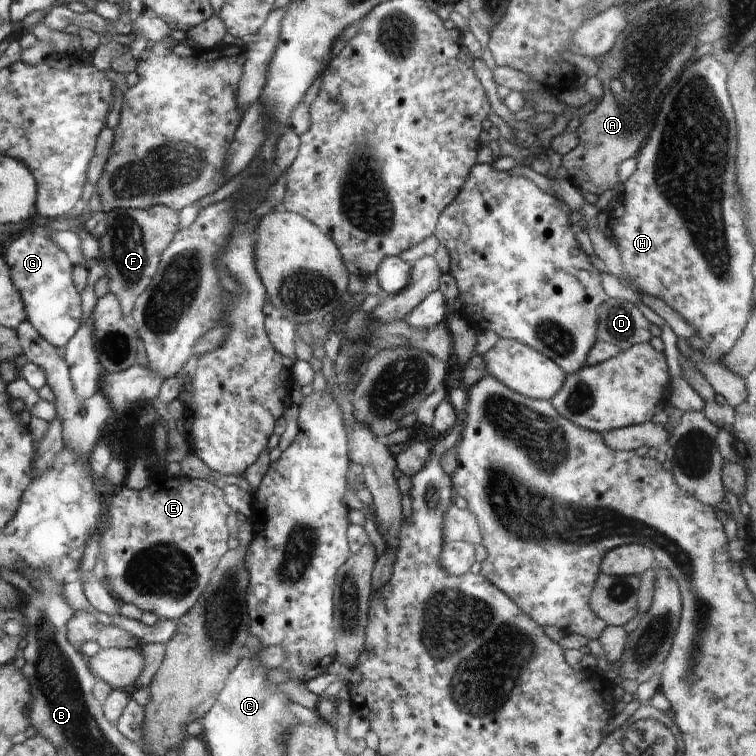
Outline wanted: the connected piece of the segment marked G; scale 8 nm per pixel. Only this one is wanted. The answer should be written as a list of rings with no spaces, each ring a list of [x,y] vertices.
[[[37,226],[32,232],[34,233],[25,229],[24,234],[6,248],[6,264],[10,266],[13,285],[21,291],[21,297],[26,302],[26,314],[29,316],[27,320],[42,338],[58,349],[66,346],[83,323],[81,294],[78,294],[74,286],[73,264],[51,239],[52,230]]]

